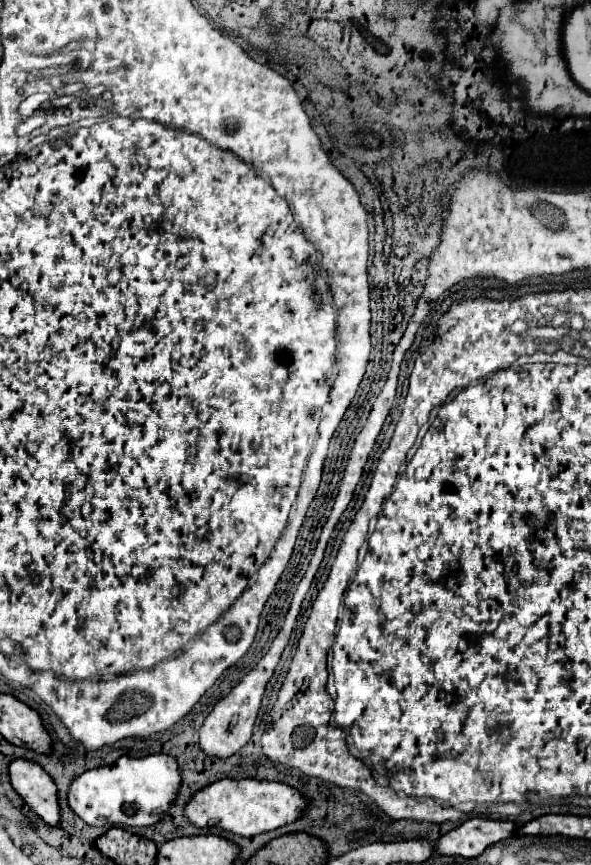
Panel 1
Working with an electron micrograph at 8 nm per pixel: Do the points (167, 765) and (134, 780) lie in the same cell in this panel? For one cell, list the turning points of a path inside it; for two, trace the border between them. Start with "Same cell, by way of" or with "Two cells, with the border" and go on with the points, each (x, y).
Same cell, by way of (150, 772)

